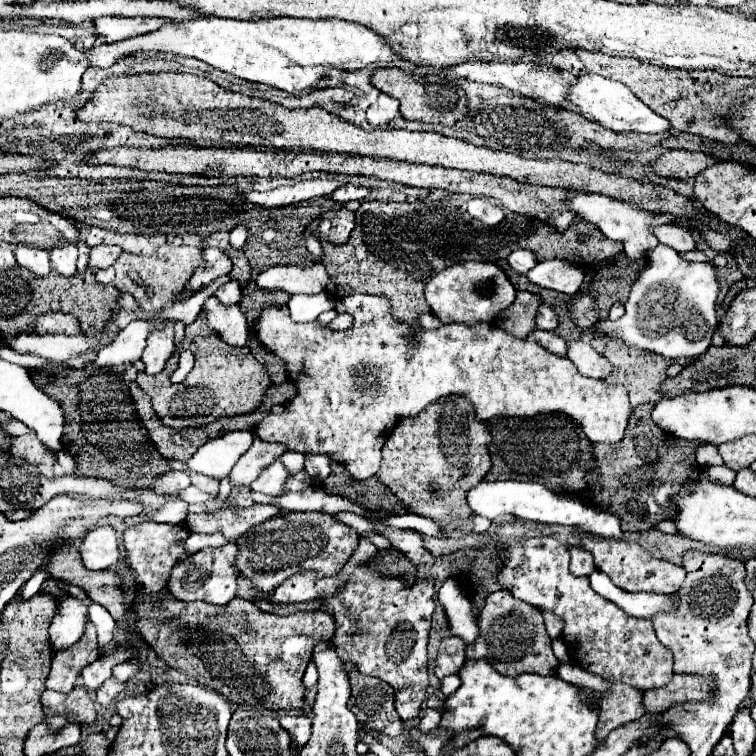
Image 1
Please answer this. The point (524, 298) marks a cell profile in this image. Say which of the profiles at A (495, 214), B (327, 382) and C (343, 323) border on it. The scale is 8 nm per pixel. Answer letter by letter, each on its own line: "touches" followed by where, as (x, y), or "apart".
A: apart
B: touches (509, 332)
C: apart

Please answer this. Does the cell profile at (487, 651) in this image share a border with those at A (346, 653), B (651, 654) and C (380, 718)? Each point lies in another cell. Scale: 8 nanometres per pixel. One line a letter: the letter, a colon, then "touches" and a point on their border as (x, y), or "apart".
A: apart
B: touches (521, 599)
C: apart

